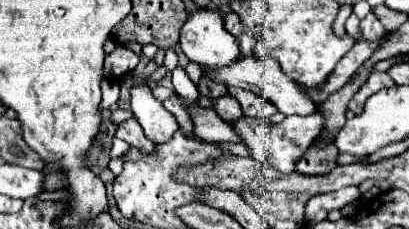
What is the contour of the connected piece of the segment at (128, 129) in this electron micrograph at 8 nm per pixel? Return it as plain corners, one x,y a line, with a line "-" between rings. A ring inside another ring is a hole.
134,118
124,120
122,124
118,124
116,136
122,138
122,140
126,140
130,146
140,146
140,148
144,148
146,152
152,152
152,150
154,150
154,142
150,142
150,140
142,134
142,126
138,126
138,122
134,122

